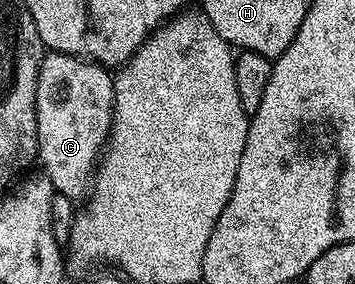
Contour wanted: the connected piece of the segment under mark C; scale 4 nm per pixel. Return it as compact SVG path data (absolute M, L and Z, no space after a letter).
M60 51L44 54L37 73L35 90L35 116L37 117L38 162L43 162L42 174L49 177L56 192L76 201L88 194L97 164L111 138L111 122L115 112L115 81L112 72L99 63L66 55Z

